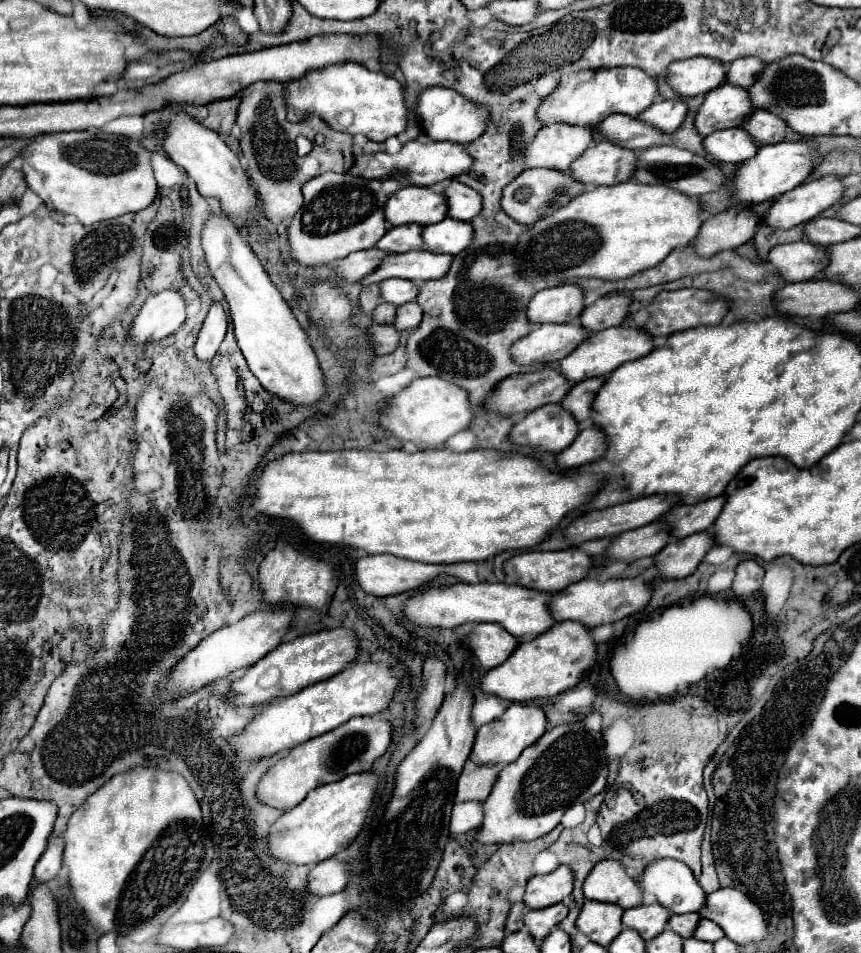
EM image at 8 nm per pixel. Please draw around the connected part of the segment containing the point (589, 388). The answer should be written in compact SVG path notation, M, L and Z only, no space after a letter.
M593 377L593 379L585 379L581 383L575 383L573 389L569 391L569 395L561 401L561 405L567 411L571 411L579 423L591 419L595 395L605 385L605 381L607 381L605 377Z

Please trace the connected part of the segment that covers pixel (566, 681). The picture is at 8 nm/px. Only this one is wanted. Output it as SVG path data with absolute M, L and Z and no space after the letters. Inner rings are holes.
M563 621L561 625L555 623L547 633L537 635L533 641L521 641L517 651L503 665L491 669L481 679L481 689L501 699L521 703L537 697L555 697L587 677L595 663L597 645L593 641L591 629L577 625L577 621Z

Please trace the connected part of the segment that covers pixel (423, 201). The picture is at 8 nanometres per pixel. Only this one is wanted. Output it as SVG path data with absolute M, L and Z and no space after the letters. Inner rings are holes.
M403 187L389 197L385 205L385 219L395 227L405 223L425 227L443 221L447 211L443 193L437 193L431 187Z

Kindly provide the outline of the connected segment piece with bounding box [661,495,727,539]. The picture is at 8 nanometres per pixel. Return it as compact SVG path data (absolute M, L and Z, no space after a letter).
M719 495L697 505L677 505L665 517L661 517L661 521L667 521L671 525L675 539L683 539L687 535L711 529L717 515L725 507L725 501L727 497Z

